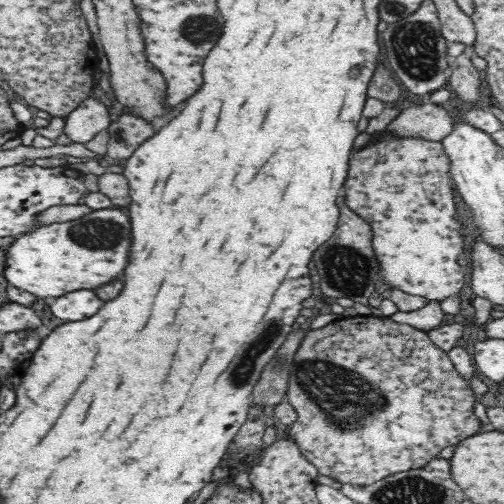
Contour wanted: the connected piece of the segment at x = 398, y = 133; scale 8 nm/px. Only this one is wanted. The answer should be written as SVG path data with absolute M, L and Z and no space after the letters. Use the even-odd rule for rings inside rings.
M414 106L402 110L402 114L386 128L386 134L396 138L424 138L430 142L442 142L446 134L454 128L454 118L450 106Z

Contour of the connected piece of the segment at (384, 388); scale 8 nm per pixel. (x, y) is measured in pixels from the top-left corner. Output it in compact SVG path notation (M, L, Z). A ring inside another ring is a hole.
M358 314L354 318L340 318L318 330L308 330L292 366L288 400L298 412L298 420L290 426L290 438L298 444L302 456L318 468L320 476L330 476L342 484L362 488L400 472L420 470L440 458L438 454L446 446L458 444L460 436L466 436L466 432L468 436L482 432L482 424L474 416L476 394L456 366L452 366L448 354L434 346L426 332L412 326L402 326L390 318ZM392 342L398 342L398 350L394 350L398 360L402 360L400 348L408 342L410 354L408 358L404 356L404 374L390 374L390 364L394 360L390 358L390 348L394 348L390 346Z

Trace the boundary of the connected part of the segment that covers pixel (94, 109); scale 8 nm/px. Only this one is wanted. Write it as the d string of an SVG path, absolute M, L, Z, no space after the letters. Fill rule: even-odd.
M92 94L90 98L86 98L80 108L76 108L68 118L66 118L66 128L64 134L72 140L72 142L80 142L86 144L90 142L96 134L100 134L102 130L108 130L110 124L114 122L116 116L108 114L108 108L100 102L98 94Z

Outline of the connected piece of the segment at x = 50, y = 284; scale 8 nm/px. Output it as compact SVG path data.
M110 208L110 210L96 210L86 214L86 218L78 218L72 222L56 222L50 226L42 226L34 230L32 234L24 234L20 240L16 240L10 250L6 252L6 264L4 264L4 278L20 290L26 290L40 298L58 298L62 294L68 294L72 290L94 290L100 288L116 278L122 276L122 272L128 266L128 252L130 252L130 226L124 226L120 220L130 220L124 210Z

